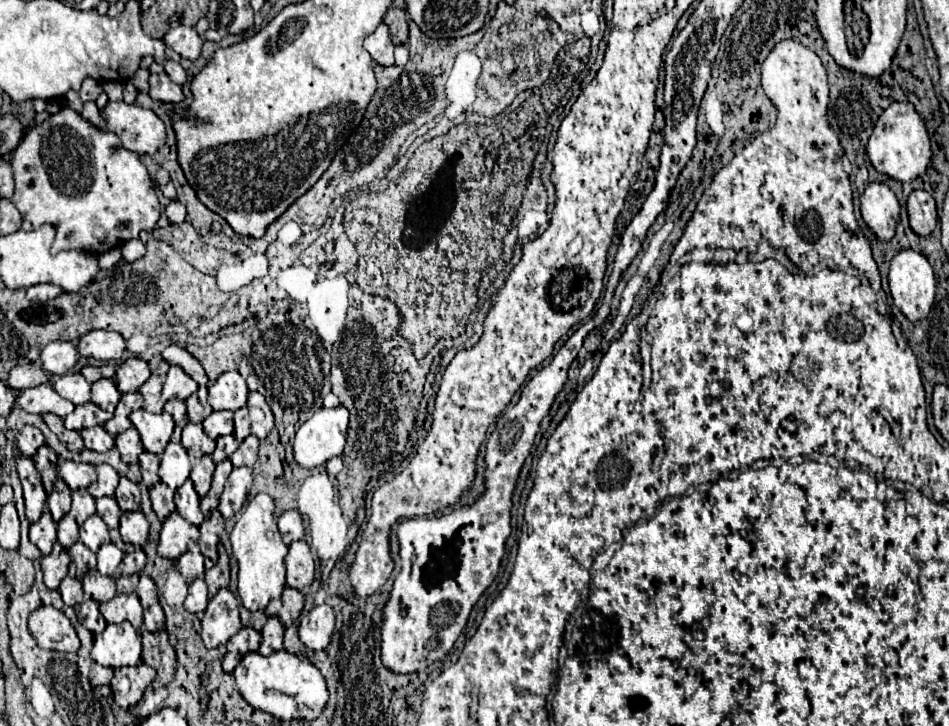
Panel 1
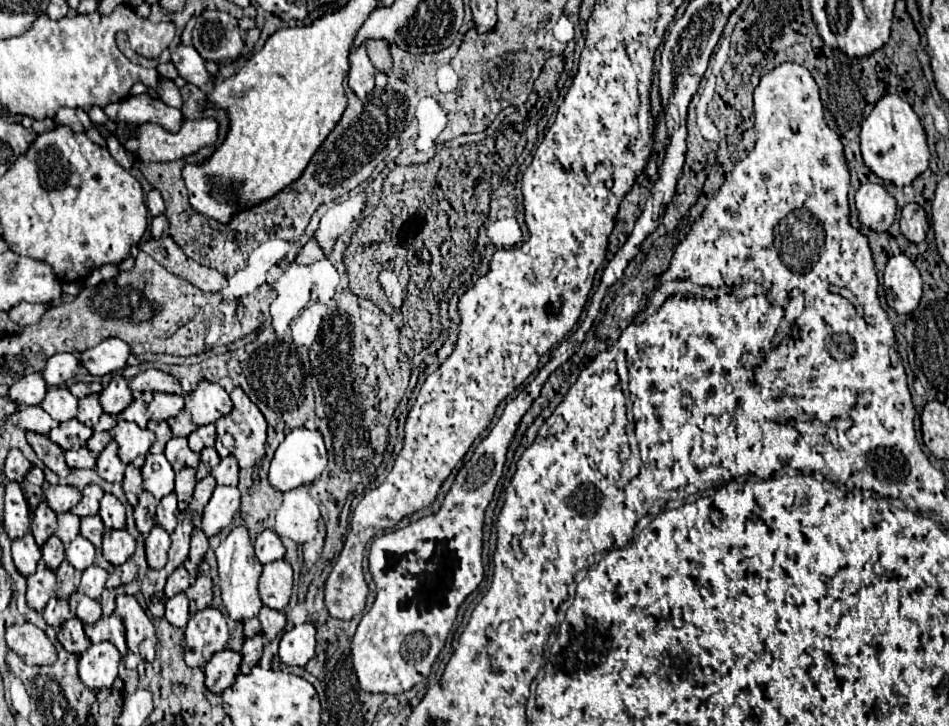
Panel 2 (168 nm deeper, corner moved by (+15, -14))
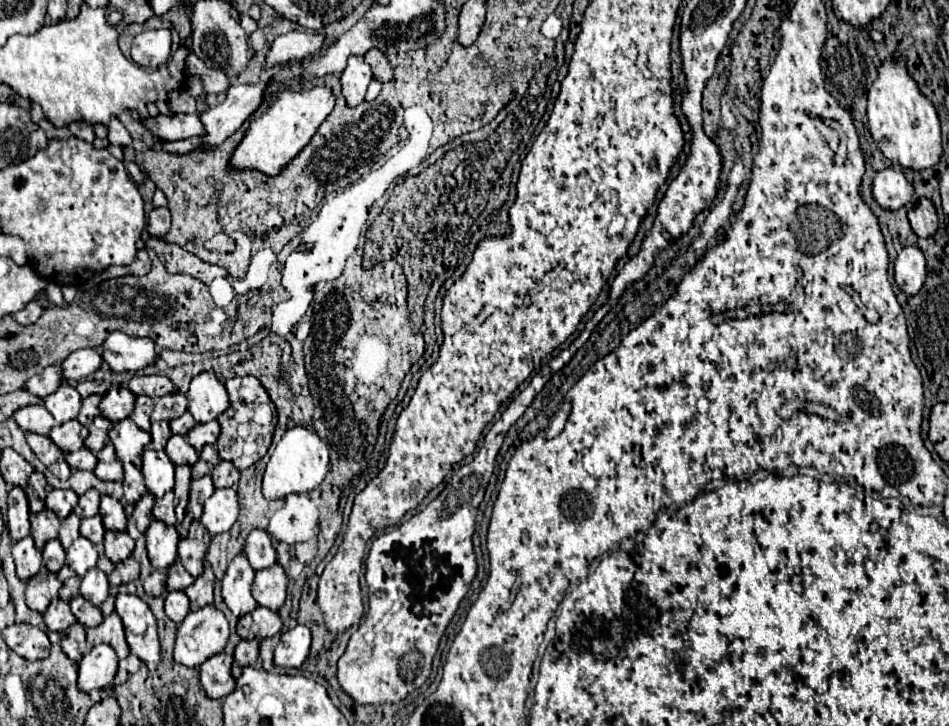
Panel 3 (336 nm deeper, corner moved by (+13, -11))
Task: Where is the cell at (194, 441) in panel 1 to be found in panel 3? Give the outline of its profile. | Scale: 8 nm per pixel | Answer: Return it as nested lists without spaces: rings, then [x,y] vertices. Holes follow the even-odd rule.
[[[173,435],[167,441],[165,453],[169,455],[173,465],[193,465],[199,459],[197,451],[187,443],[187,439],[183,435]]]

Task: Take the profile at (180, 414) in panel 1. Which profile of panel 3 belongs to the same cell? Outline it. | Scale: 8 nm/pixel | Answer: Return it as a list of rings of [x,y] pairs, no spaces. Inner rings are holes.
[[[155,421],[151,423],[151,443],[147,445],[146,449],[163,450],[167,445],[167,441],[173,433],[167,421]]]

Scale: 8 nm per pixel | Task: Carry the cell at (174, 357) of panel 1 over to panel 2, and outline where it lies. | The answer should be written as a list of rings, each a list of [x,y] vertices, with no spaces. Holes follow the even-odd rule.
[[[149,368],[137,374],[137,378],[133,378],[129,382],[131,390],[139,390],[139,392],[169,392],[169,394],[183,394],[181,384],[177,382],[177,378],[173,378],[171,374],[165,374],[161,370]]]

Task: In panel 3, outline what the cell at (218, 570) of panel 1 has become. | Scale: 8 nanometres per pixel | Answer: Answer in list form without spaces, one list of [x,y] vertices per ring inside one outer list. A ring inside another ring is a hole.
[[[205,563],[203,575],[199,575],[195,583],[185,589],[185,593],[191,601],[191,611],[199,611],[201,607],[213,603],[213,571],[209,563]]]

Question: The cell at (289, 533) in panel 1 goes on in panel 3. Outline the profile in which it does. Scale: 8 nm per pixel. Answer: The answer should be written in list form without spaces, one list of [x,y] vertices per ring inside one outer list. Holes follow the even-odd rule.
[[[255,529],[255,531],[249,533],[243,553],[245,553],[247,561],[251,563],[251,567],[253,567],[255,571],[267,569],[267,567],[275,565],[275,561],[277,561],[275,549],[273,549],[273,545],[271,545],[271,537],[269,537],[269,533],[263,531],[263,529]]]

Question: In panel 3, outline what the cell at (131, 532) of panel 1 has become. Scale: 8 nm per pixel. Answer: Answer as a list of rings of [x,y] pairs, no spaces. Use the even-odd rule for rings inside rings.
[[[107,531],[105,539],[103,539],[103,547],[105,547],[105,557],[111,559],[113,563],[119,563],[131,555],[135,541],[127,533]]]

